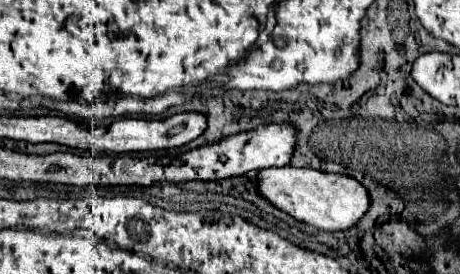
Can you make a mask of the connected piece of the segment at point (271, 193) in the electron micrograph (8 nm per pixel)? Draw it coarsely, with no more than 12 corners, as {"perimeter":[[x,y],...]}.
{"perimeter":[[265,168],[259,194],[319,230],[349,230],[371,196],[347,174]]}

